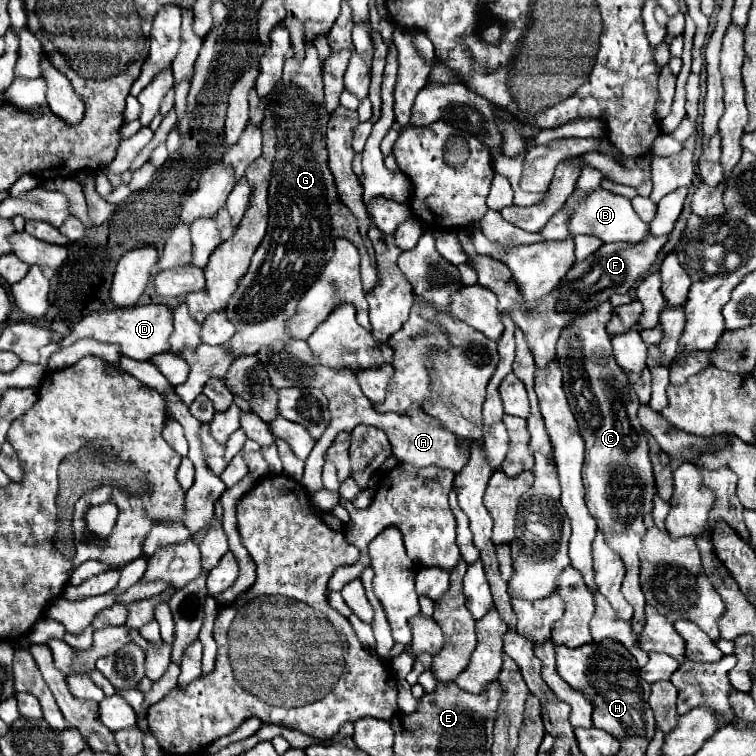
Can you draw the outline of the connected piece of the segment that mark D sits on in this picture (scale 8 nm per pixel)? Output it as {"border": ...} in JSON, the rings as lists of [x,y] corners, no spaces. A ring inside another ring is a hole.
{"border":[[[146,304],[146,306],[92,312],[74,326],[74,330],[62,340],[62,346],[70,346],[80,338],[96,338],[100,342],[120,344],[126,358],[150,360],[154,354],[170,350],[168,344],[170,334],[172,334],[172,310],[164,304]]]}

